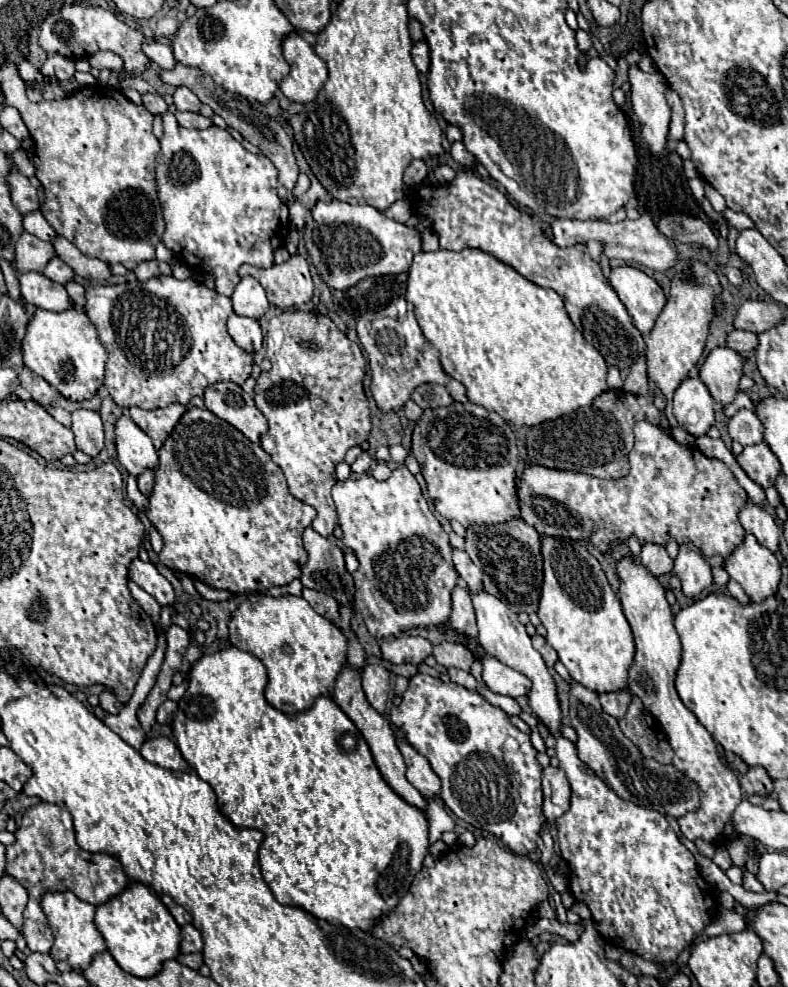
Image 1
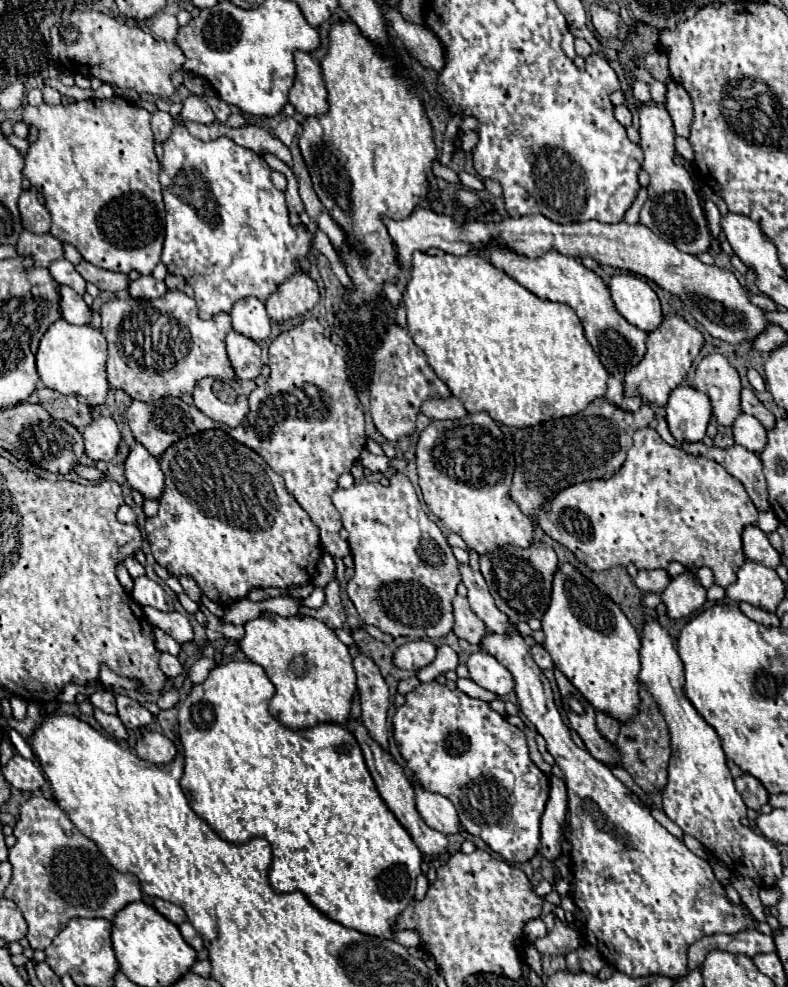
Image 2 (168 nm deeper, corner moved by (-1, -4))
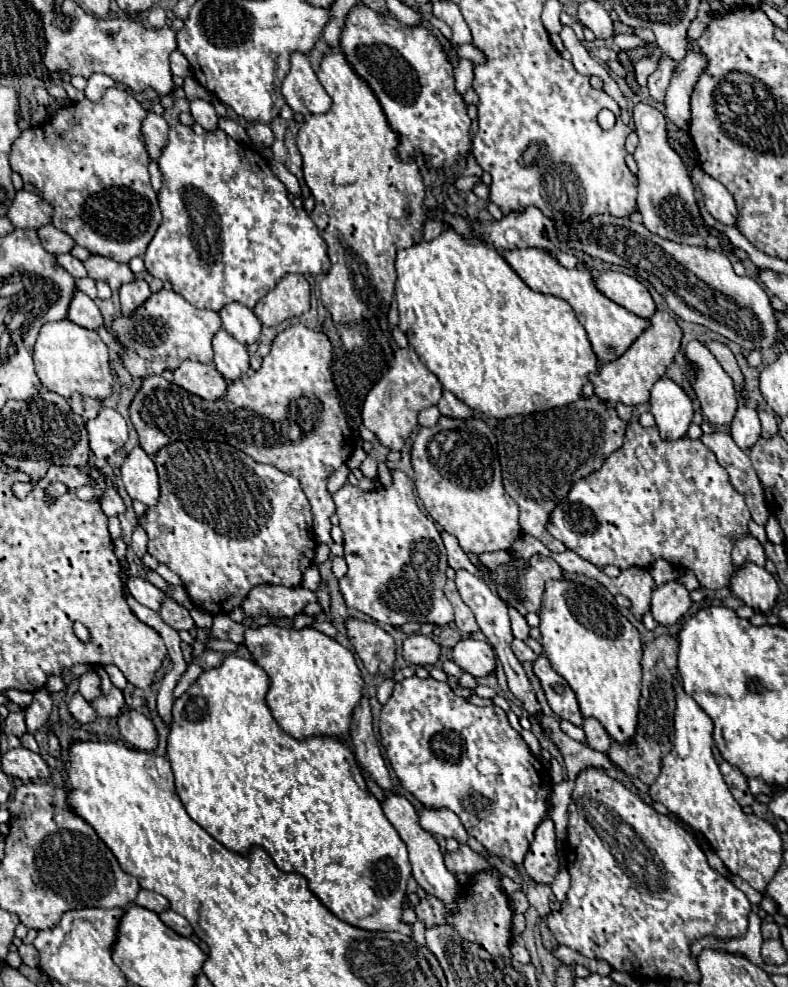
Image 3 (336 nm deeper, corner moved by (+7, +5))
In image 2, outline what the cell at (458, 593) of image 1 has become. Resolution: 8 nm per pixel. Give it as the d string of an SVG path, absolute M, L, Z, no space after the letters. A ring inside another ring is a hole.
M456 596L454 598L454 634L470 644L480 644L486 636L486 626L484 622L470 610L466 596Z

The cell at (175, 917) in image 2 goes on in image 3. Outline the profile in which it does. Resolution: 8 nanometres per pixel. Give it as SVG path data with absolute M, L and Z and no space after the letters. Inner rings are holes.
M140 889L138 897L136 897L136 905L146 907L146 909L156 911L156 913L162 913L162 911L170 909L170 901L164 895L154 893L154 891L144 891L144 889Z

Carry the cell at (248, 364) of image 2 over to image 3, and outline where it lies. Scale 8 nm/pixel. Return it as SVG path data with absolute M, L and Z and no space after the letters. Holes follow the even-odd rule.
M220 329L212 339L212 347L214 347L214 365L224 375L224 379L232 381L248 373L250 365L246 345L236 341L228 331Z

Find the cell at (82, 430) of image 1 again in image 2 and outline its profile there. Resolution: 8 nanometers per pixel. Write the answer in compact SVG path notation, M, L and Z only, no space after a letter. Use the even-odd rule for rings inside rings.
M94 418L92 424L84 430L84 442L86 442L86 454L92 460L104 460L110 462L120 446L122 434L112 418Z

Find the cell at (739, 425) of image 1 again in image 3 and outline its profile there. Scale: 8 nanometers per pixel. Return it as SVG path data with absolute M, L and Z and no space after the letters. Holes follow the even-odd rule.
M740 405L730 423L730 435L740 449L750 449L760 439L760 419L756 409Z

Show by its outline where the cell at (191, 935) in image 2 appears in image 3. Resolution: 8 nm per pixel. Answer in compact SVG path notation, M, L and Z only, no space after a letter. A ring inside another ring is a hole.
M168 909L168 911L160 913L160 919L162 919L170 929L174 929L178 935L184 935L184 937L190 937L190 935L192 935L192 927L190 927L190 923L188 923L182 915L178 915L176 911Z

